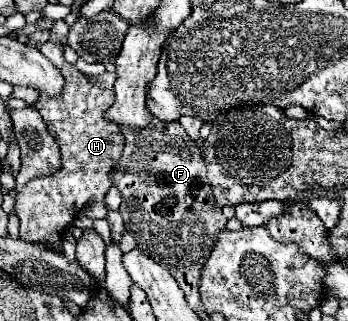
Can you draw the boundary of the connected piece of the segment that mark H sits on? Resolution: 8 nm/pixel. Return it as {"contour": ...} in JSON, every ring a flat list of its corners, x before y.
{"contour":[[46,41,38,45,38,51,48,57,50,63,54,63,66,79,64,93,60,97,52,97,52,101,48,101,48,97,40,93,40,99,36,103,36,109,46,121,48,131,60,145,62,167,56,173,32,179,18,189,16,215,20,219,22,241,52,245,52,249,60,253,62,233,68,229,68,225,72,225,78,215,78,209,94,201,104,201,108,189,112,187,112,163,120,159,120,153,124,149,124,137,118,125,112,125,102,117,102,113,112,105,112,91,94,87,74,65,64,61,62,43]]}

